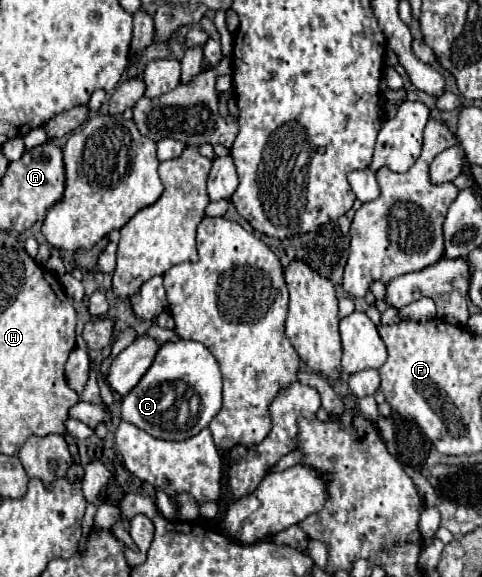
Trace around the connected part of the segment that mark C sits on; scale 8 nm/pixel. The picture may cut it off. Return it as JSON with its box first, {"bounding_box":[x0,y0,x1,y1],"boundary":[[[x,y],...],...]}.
{"bounding_box":[122,341,222,441],"boundary":[[[178,341],[178,343],[164,343],[152,367],[140,379],[140,383],[122,399],[122,421],[132,423],[144,429],[148,435],[156,439],[170,439],[170,441],[184,441],[198,435],[208,423],[216,417],[222,407],[222,373],[214,359],[214,355],[196,341]]]}

